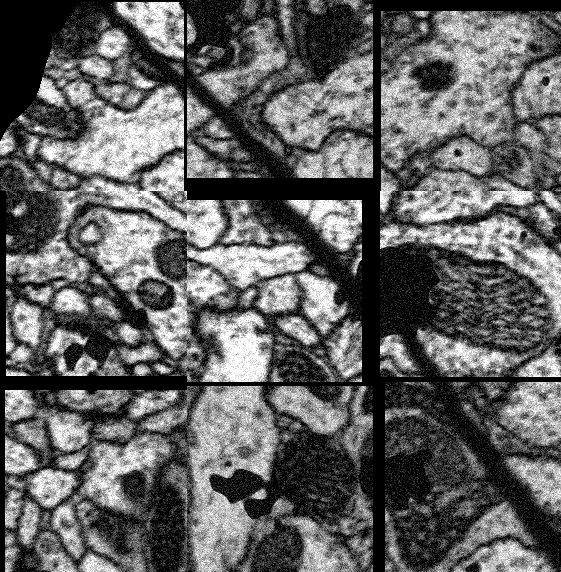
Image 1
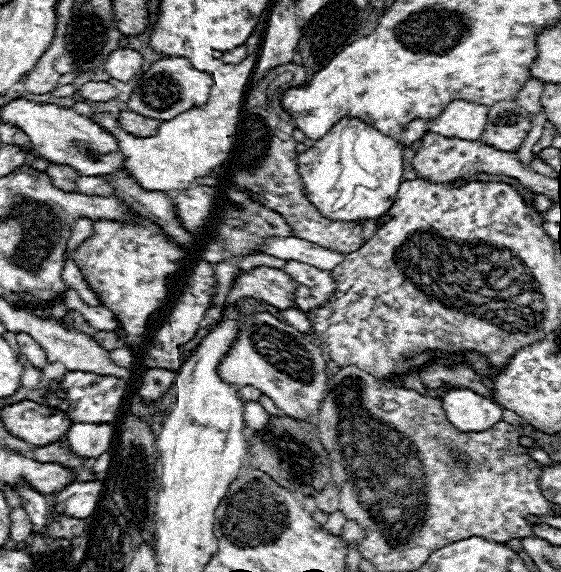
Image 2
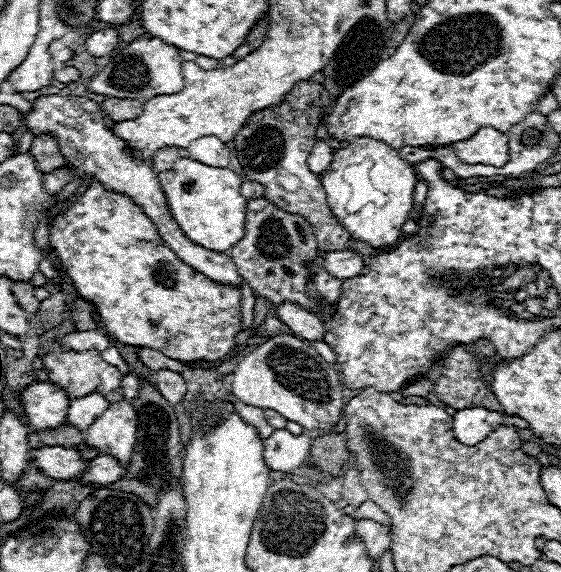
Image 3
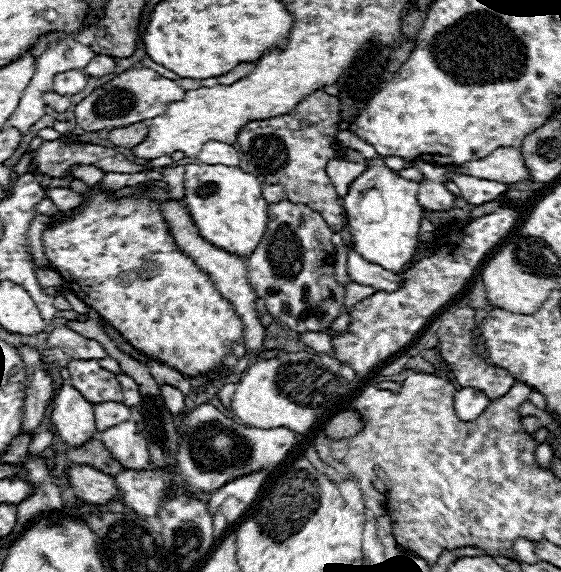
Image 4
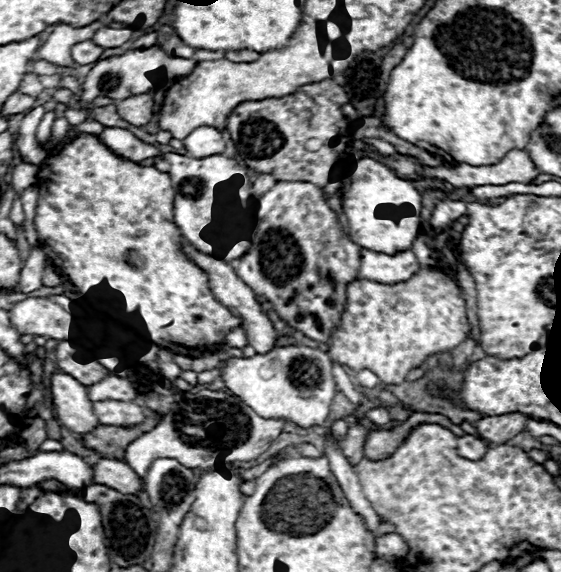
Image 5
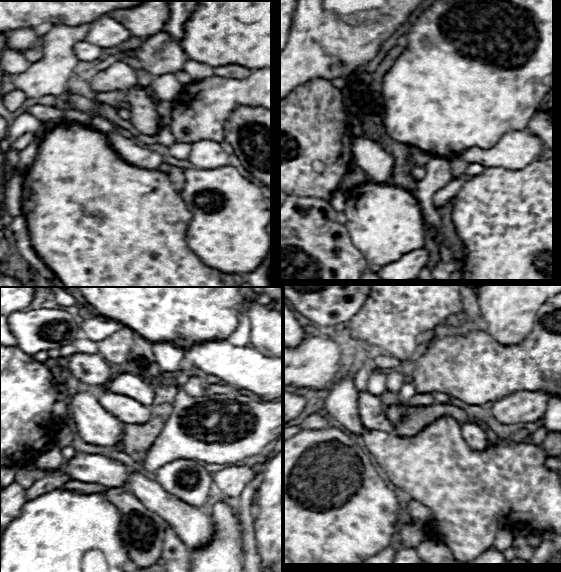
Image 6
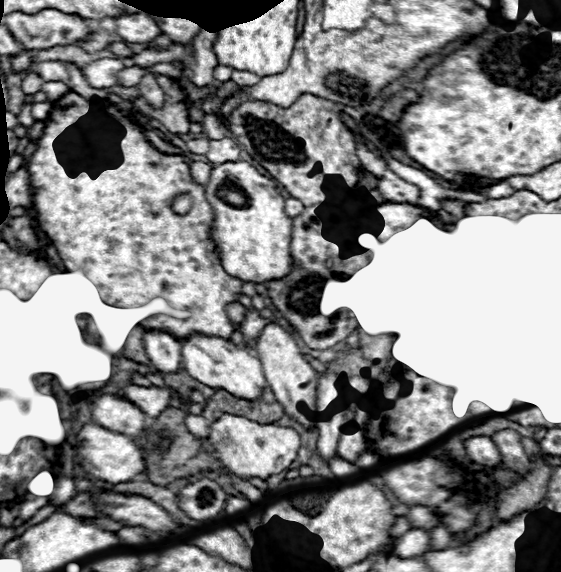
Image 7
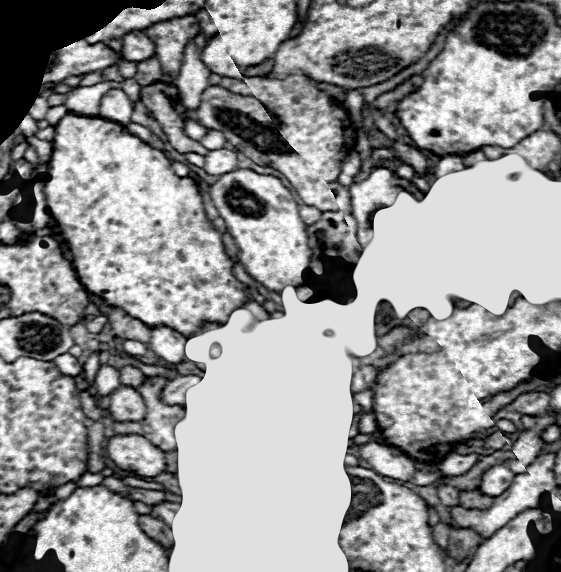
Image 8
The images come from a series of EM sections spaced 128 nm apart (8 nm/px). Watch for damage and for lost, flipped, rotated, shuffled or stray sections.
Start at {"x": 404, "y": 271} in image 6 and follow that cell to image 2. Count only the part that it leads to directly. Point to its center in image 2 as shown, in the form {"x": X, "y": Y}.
{"x": 293, "y": 249}

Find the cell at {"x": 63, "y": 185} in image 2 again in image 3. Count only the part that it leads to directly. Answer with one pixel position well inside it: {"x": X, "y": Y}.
{"x": 48, "y": 160}

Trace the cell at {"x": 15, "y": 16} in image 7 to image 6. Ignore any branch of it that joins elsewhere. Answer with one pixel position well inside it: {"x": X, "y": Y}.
{"x": 24, "y": 38}

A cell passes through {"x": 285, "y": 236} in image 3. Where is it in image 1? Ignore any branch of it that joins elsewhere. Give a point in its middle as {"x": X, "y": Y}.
{"x": 243, "y": 227}

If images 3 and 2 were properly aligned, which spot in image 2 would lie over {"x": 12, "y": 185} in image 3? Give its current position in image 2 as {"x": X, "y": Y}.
{"x": 25, "y": 191}

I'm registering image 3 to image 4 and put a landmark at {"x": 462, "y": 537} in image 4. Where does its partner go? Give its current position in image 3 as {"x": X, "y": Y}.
{"x": 474, "y": 552}

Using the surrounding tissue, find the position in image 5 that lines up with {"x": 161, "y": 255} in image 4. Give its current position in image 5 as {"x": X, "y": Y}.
{"x": 142, "y": 246}

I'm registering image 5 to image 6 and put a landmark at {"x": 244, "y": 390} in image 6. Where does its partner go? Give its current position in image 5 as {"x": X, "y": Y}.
{"x": 242, "y": 397}

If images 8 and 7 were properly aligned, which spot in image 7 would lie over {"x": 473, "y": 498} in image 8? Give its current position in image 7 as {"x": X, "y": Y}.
{"x": 465, "y": 480}

